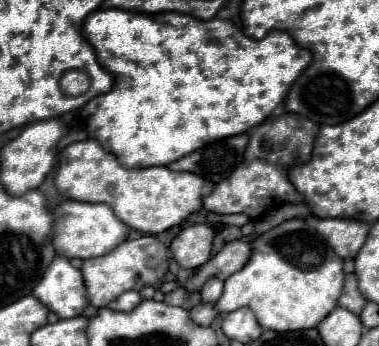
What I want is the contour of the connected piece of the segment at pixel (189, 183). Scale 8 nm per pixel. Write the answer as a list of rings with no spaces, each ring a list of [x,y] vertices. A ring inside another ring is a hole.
[[[96,140],[74,142],[60,152],[54,184],[70,200],[110,204],[124,224],[146,234],[160,234],[180,226],[190,214],[202,210],[202,198],[214,190],[210,180],[192,172],[174,172],[166,166],[126,168]]]

